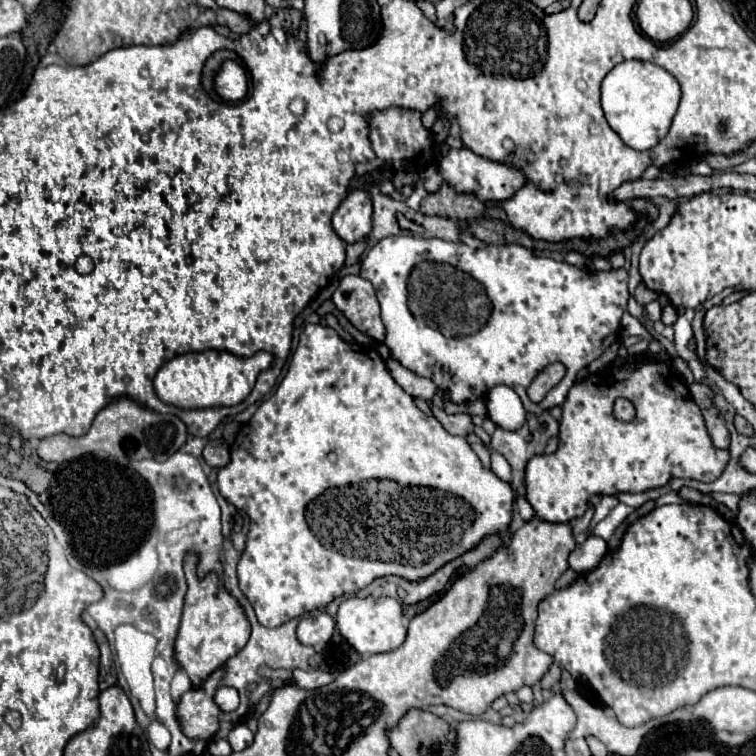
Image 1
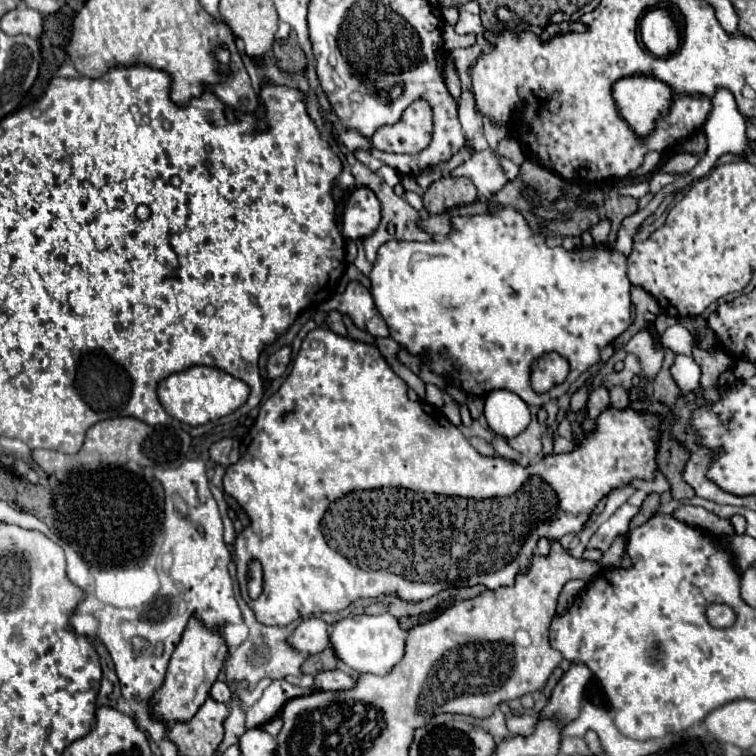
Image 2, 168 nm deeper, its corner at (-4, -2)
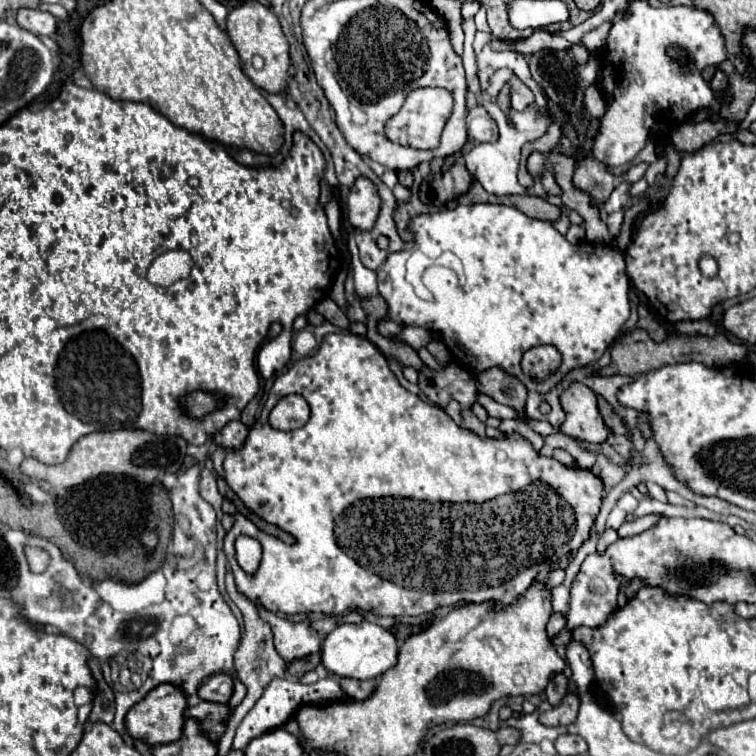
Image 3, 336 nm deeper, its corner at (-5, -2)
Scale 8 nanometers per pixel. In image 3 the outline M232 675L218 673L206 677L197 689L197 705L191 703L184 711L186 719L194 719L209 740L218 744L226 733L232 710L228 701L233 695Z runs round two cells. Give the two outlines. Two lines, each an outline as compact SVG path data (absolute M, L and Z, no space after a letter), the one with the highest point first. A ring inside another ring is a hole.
M218 673L206 677L197 689L197 700L228 704L233 695L232 675Z
M197 700L197 705L191 703L184 711L186 719L194 719L199 728L209 740L218 744L226 733L232 710L228 704L213 703L211 701Z

